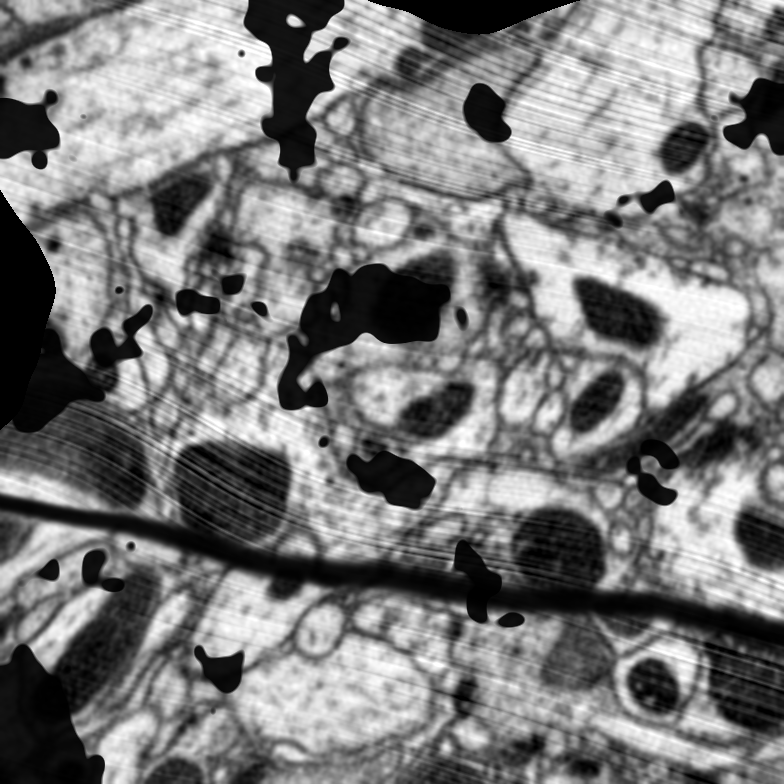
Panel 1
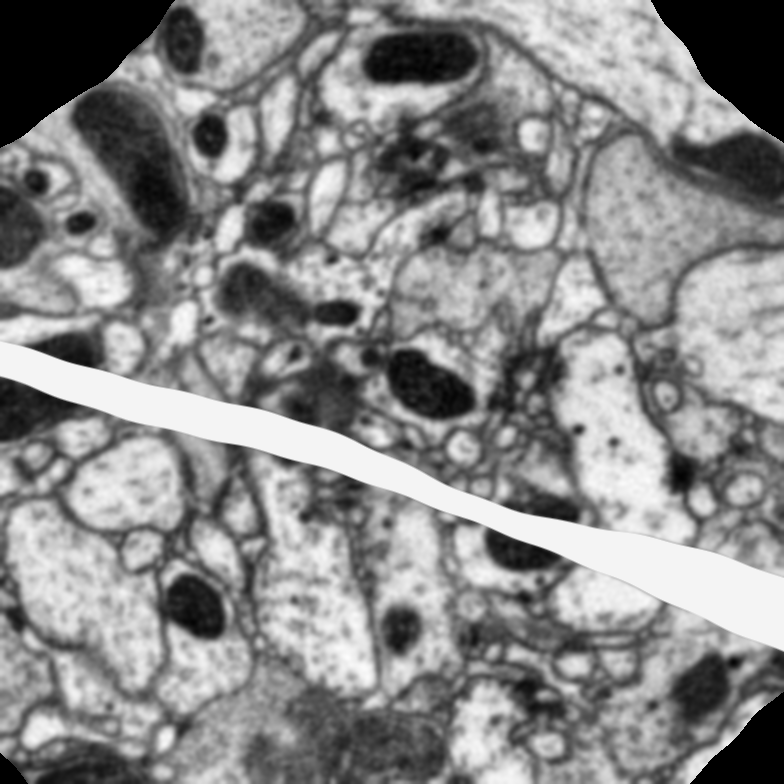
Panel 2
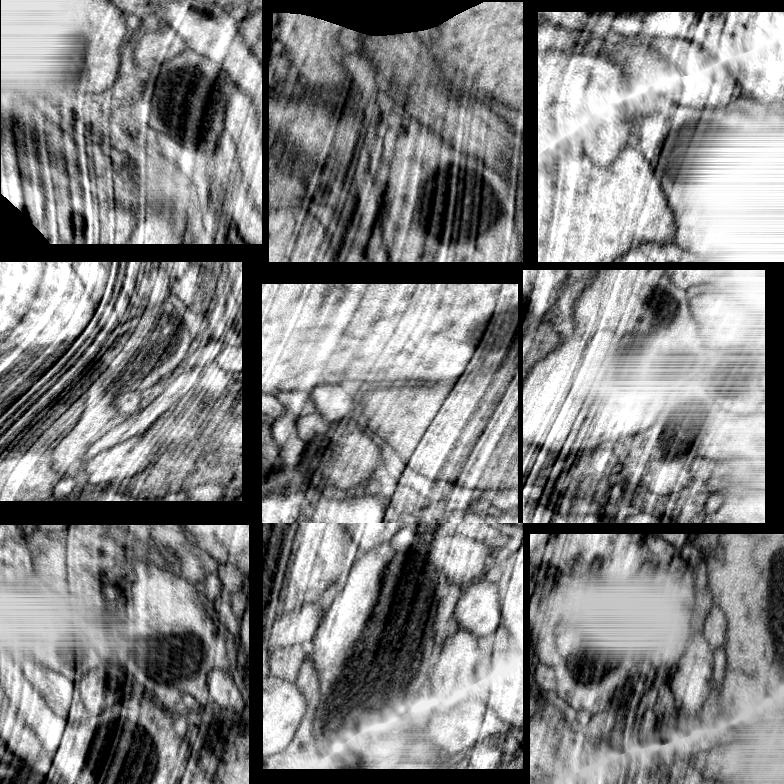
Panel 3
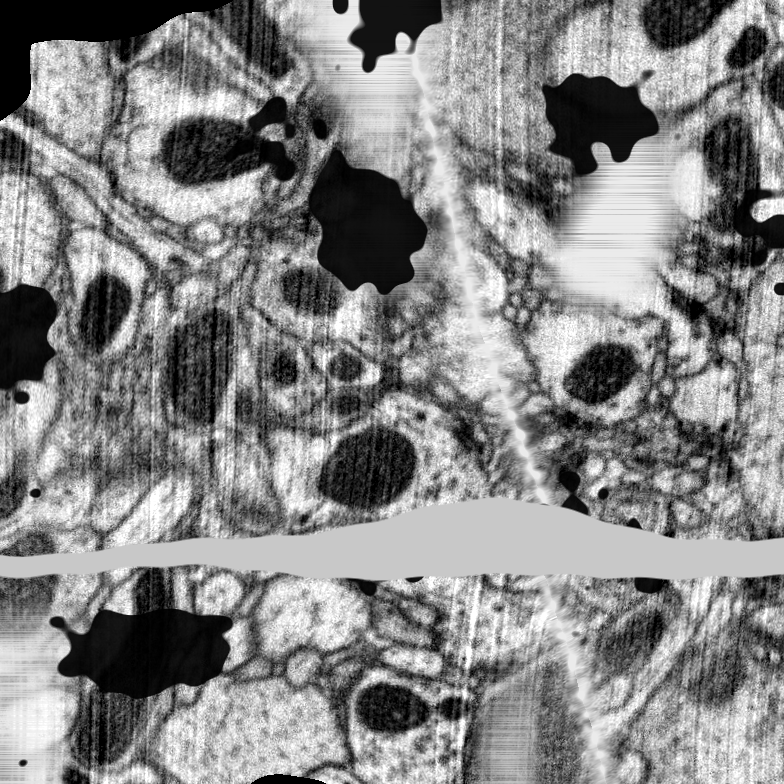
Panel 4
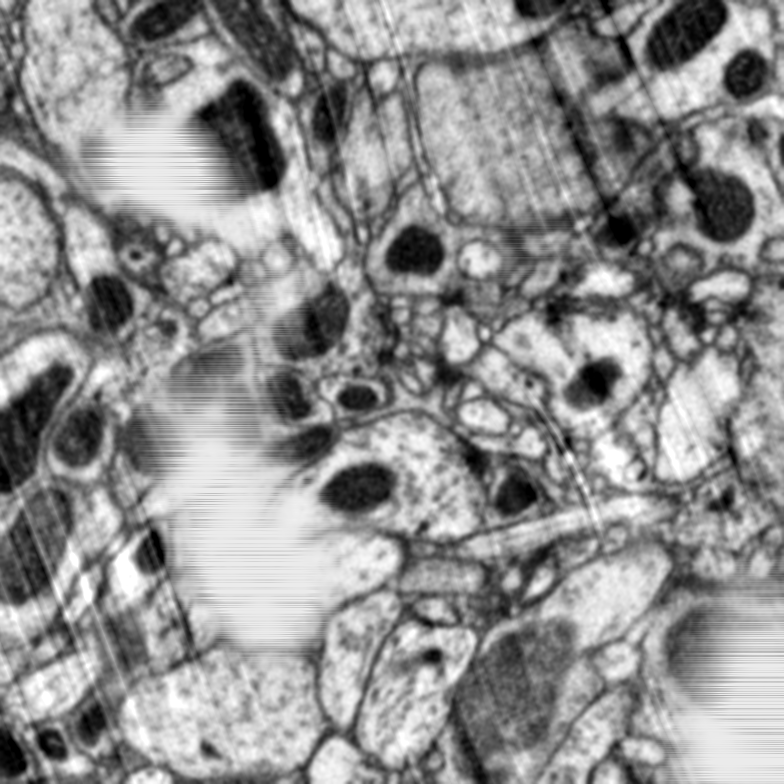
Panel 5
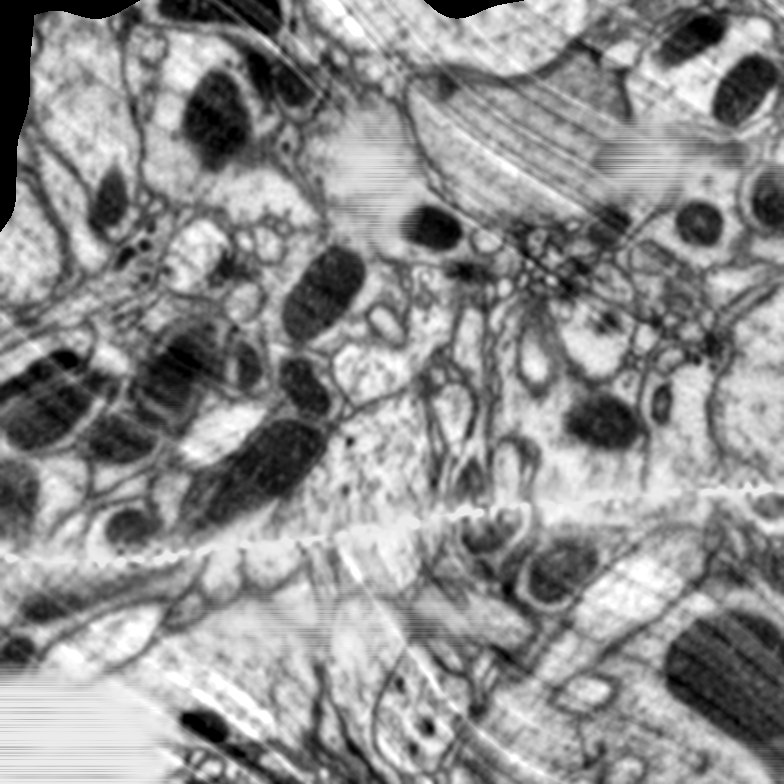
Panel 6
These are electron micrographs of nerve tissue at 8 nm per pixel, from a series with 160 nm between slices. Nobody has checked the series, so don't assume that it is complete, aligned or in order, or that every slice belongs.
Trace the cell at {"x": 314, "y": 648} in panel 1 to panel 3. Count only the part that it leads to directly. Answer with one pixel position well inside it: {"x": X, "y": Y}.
{"x": 603, "y": 138}

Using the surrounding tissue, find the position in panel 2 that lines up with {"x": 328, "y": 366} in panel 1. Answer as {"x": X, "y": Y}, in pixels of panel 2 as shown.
{"x": 406, "y": 283}

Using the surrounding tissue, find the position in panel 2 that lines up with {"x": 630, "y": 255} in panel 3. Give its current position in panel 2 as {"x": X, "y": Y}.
{"x": 93, "y": 640}

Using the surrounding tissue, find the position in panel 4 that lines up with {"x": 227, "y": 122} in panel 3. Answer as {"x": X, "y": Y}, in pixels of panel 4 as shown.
{"x": 236, "y": 384}

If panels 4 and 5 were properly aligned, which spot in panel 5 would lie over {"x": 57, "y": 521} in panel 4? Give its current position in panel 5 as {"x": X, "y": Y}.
{"x": 68, "y": 497}

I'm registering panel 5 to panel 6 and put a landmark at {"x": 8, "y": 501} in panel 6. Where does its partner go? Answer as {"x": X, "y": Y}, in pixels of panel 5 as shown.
{"x": 51, "y": 518}

